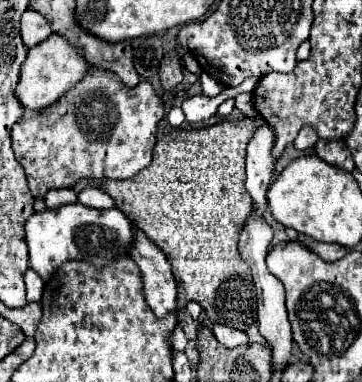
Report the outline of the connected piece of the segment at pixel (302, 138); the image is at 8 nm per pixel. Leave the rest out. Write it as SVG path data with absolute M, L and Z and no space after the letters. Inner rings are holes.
M306 125L306 127L298 133L298 147L296 147L296 149L300 149L300 151L310 149L310 147L314 147L314 145L316 145L316 141L318 141L318 135L316 135L314 127Z

